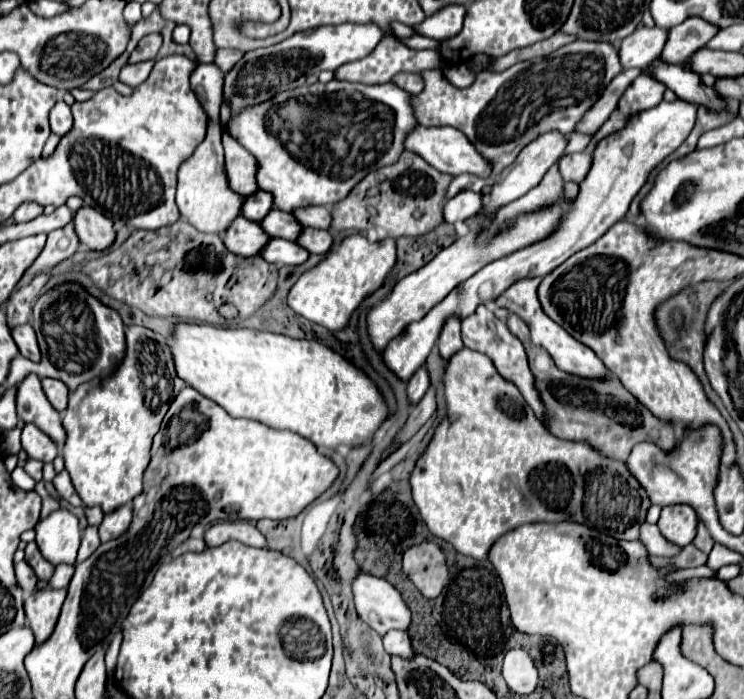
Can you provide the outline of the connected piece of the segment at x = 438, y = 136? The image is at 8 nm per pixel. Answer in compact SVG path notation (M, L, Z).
M419 125L405 141L405 149L419 153L429 165L433 165L435 169L447 173L447 175L461 175L461 173L471 173L475 177L491 177L493 173L493 163L487 161L477 149L475 145L455 127L429 127L425 129L423 125Z

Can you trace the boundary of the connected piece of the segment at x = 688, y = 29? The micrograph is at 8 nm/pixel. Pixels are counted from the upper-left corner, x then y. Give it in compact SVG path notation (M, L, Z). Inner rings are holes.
M691 17L687 21L675 25L669 31L669 37L667 37L667 43L663 47L659 61L667 63L667 65L683 63L691 53L701 49L717 31L719 29L715 29L713 25L707 25L707 21L703 21L699 17Z

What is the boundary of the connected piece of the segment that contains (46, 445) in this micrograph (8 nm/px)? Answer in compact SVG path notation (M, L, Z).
M25 425L21 433L21 445L29 459L39 459L43 463L49 463L57 457L57 445L51 437L47 437L39 427L35 425Z

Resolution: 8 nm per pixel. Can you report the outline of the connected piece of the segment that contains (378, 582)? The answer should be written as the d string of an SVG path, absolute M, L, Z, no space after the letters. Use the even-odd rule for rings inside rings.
M359 571L353 581L353 593L359 617L381 637L393 629L409 631L411 611L389 581Z

